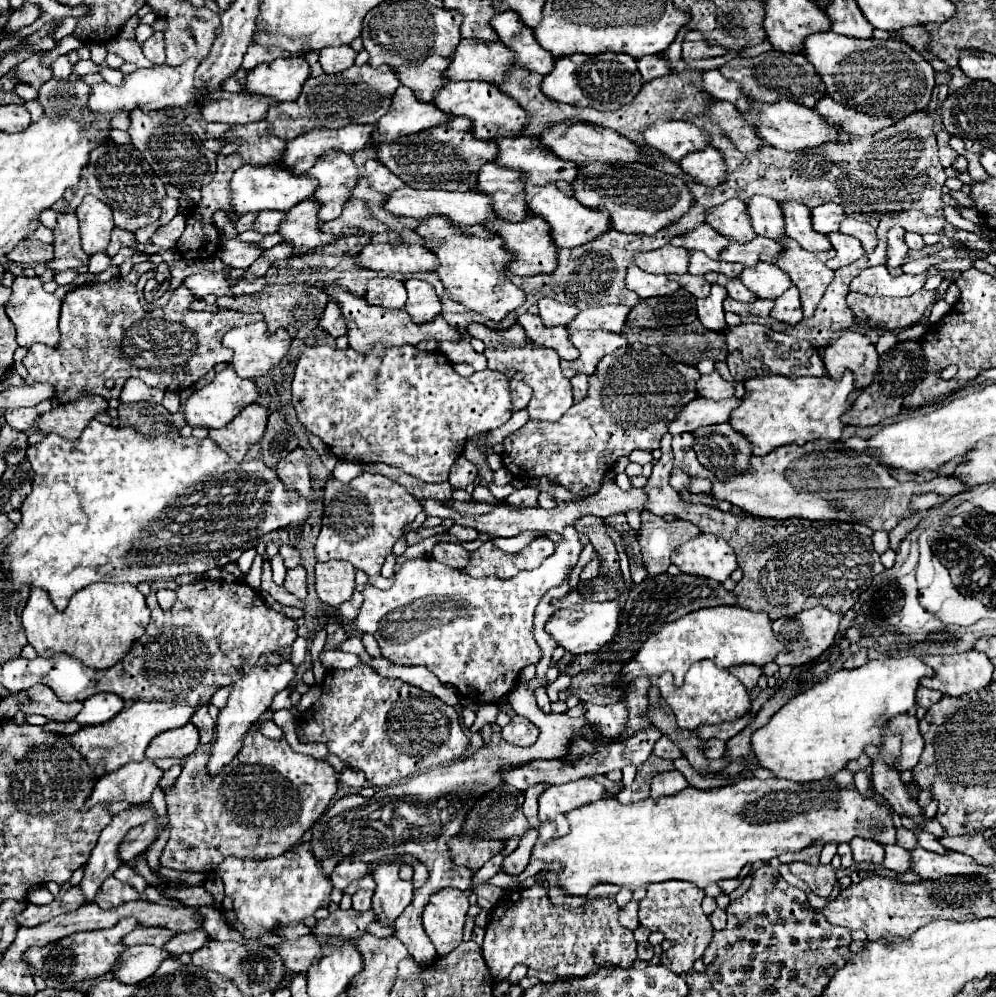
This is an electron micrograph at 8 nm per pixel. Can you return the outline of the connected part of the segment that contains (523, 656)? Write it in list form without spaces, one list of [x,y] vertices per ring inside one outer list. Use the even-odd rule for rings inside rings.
[[[565,528],[563,540],[557,542],[555,554],[547,558],[543,566],[531,572],[523,570],[509,580],[501,580],[495,576],[471,578],[457,568],[445,566],[425,556],[407,560],[401,566],[399,574],[395,574],[395,582],[391,588],[377,590],[369,586],[363,590],[365,602],[355,620],[355,626],[361,632],[369,632],[375,636],[381,648],[381,656],[385,656],[389,662],[401,666],[425,666],[443,684],[455,686],[459,694],[471,700],[481,700],[483,704],[495,704],[517,686],[517,678],[525,666],[537,664],[541,660],[543,652],[531,634],[535,608],[549,588],[559,586],[565,580],[571,566],[577,564],[579,552],[581,544],[577,538],[577,530]]]

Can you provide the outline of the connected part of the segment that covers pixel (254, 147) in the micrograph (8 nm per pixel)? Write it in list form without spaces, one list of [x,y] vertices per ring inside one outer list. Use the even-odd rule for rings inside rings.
[[[259,120],[259,122],[251,122],[245,126],[236,126],[228,130],[222,138],[223,145],[232,142],[237,137],[243,138],[241,146],[239,146],[239,154],[243,156],[243,160],[253,166],[265,166],[265,164],[273,164],[279,162],[283,158],[283,150],[287,140],[277,138],[271,132],[271,124],[267,120]],[[251,140],[251,146],[249,146]],[[251,152],[251,154],[249,154]],[[251,156],[251,160],[249,160]]]

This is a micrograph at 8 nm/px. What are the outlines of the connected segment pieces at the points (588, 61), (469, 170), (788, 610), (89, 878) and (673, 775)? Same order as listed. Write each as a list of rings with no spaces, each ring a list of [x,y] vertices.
[[[603,52],[597,56],[571,54],[557,58],[555,68],[543,80],[543,94],[555,102],[571,106],[589,106],[595,110],[617,110],[629,104],[641,90],[643,80],[637,70],[637,60],[625,52]]]
[[[455,116],[449,124],[423,130],[409,136],[409,142],[385,142],[379,146],[379,160],[413,188],[441,188],[441,190],[475,190],[479,168],[493,162],[499,148],[493,140],[479,140],[471,132],[471,120]]]
[[[669,434],[661,440],[661,452],[663,456],[653,466],[653,474],[643,486],[647,494],[645,510],[657,516],[673,514],[689,520],[703,534],[721,536],[735,550],[737,562],[743,570],[743,580],[733,592],[739,598],[741,608],[765,612],[771,620],[795,618],[795,614],[813,606],[825,606],[831,612],[845,614],[871,586],[873,578],[885,570],[879,554],[873,550],[871,538],[855,532],[849,522],[807,522],[803,518],[773,520],[747,512],[733,516],[731,512],[721,512],[705,504],[683,502],[669,486],[669,472],[673,468]]]
[[[151,802],[133,804],[129,810],[119,812],[105,826],[89,862],[85,864],[85,876],[79,884],[87,902],[93,902],[93,898],[99,892],[99,886],[103,884],[103,880],[109,878],[121,866],[117,848],[119,848],[119,842],[123,840],[123,836],[131,828],[137,828],[137,826],[149,822],[153,816],[155,816],[155,810],[153,810]]]
[[[677,770],[661,772],[661,774],[657,774],[657,776],[653,778],[653,782],[651,782],[649,798],[657,802],[661,796],[677,794],[677,792],[681,792],[683,788],[687,788],[687,780],[685,780]]]

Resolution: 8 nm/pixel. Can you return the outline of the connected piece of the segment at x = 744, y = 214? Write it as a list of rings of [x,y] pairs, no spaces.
[[[727,200],[723,206],[711,208],[707,214],[707,224],[717,234],[733,242],[749,242],[757,236],[751,226],[747,206],[741,200]]]

